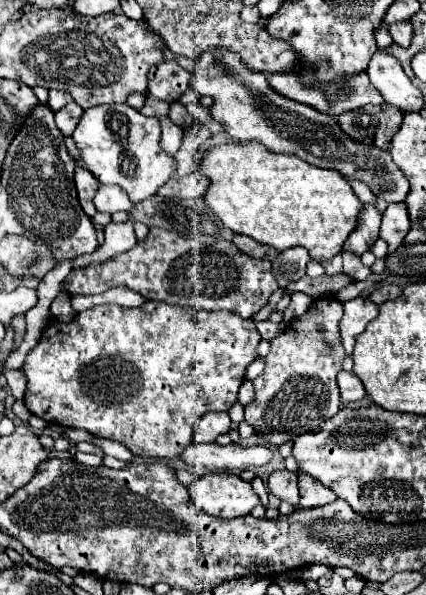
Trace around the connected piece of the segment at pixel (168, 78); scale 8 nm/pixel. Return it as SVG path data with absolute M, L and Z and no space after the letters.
M163 59L157 65L153 65L153 69L149 69L147 79L149 79L151 97L165 103L173 103L187 91L191 73L183 69L177 61Z

